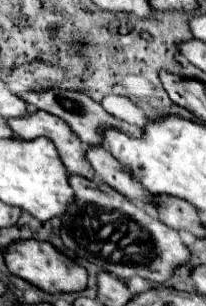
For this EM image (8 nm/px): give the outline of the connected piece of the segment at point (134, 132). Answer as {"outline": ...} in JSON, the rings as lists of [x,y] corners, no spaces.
{"outline":[[[49,88],[49,90],[33,90],[33,92],[21,92],[17,94],[23,98],[23,102],[29,102],[29,106],[45,110],[57,118],[61,118],[73,134],[77,134],[81,138],[83,144],[101,144],[101,138],[97,138],[97,130],[101,130],[101,126],[113,126],[123,130],[129,136],[141,136],[141,130],[133,124],[127,124],[115,116],[111,116],[109,112],[103,110],[103,106],[99,102],[95,102],[93,98],[89,98],[83,92],[73,92],[73,90],[59,90],[59,88]]]}

